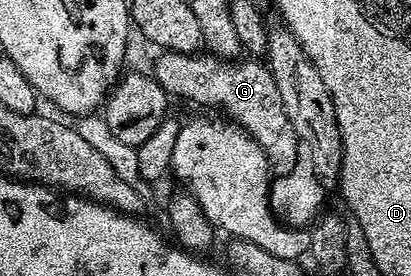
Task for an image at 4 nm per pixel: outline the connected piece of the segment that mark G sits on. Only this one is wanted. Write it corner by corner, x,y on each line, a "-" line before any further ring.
166,49
156,54
150,73
169,98
185,97
188,101
196,100
200,105
216,105
220,101
223,114
241,125
252,136
254,143
262,147
262,155
266,155
269,170
276,177
285,177
294,171
298,159
294,127
290,127
290,119
286,119
278,83
274,83
274,75
263,60
236,59
226,63
223,58
215,57
208,51
179,53

